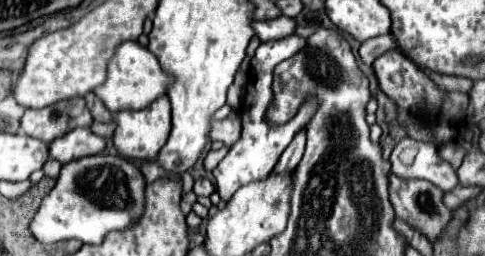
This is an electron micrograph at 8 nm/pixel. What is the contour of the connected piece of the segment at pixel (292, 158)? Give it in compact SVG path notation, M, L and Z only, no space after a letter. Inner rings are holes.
M302 129L300 133L296 133L292 143L286 147L286 151L280 157L280 161L276 163L276 171L272 171L272 173L292 173L298 167L300 159L302 159L304 145L306 145L306 133Z

